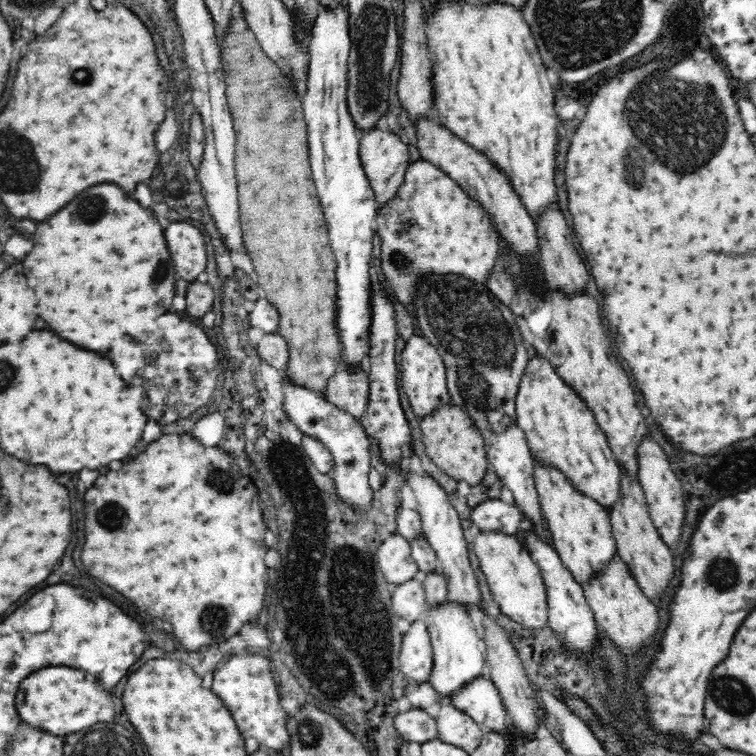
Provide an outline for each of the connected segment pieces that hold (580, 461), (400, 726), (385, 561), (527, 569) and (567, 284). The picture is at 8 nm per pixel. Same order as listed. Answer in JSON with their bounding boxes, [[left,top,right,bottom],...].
[[515,354,621,511],[394,708,438,745],[377,532,421,584],[472,532,548,630],[536,202,590,296]]

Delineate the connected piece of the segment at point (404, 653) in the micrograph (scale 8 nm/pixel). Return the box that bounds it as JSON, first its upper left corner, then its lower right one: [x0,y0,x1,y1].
[399,619,432,683]

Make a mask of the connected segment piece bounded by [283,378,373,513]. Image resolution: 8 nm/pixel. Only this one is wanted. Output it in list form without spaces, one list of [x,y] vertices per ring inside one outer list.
[[[283,378],[283,404],[288,419],[300,428],[304,435],[316,438],[319,443],[326,445],[332,453],[334,461],[334,484],[341,499],[355,509],[355,512],[367,512],[373,506],[373,490],[369,484],[371,455],[369,438],[359,420],[348,412],[339,410],[328,402],[322,394],[318,394],[300,385],[294,385],[288,378]]]

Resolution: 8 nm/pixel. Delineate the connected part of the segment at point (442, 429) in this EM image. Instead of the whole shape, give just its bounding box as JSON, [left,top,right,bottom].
[419,403,490,487]

